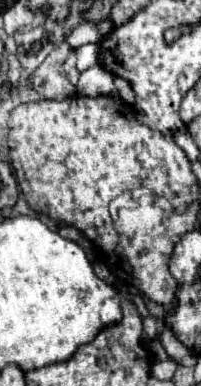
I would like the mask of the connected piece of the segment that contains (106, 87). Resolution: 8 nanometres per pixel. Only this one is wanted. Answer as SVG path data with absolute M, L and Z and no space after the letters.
M94 65L80 73L80 79L76 83L76 91L86 97L98 97L98 95L112 95L118 103L122 103L116 87L114 87L114 75L104 71L100 65Z

